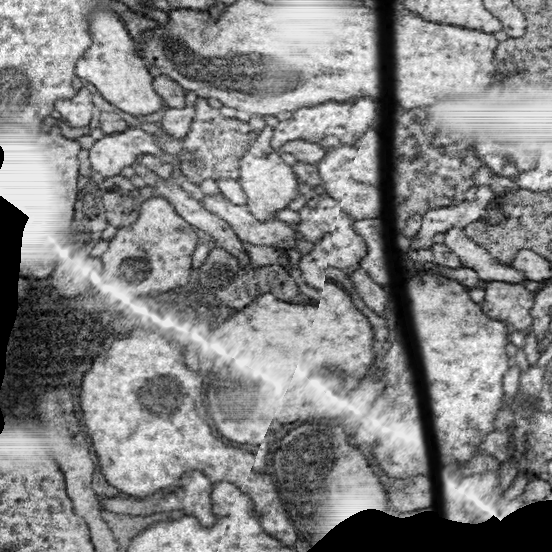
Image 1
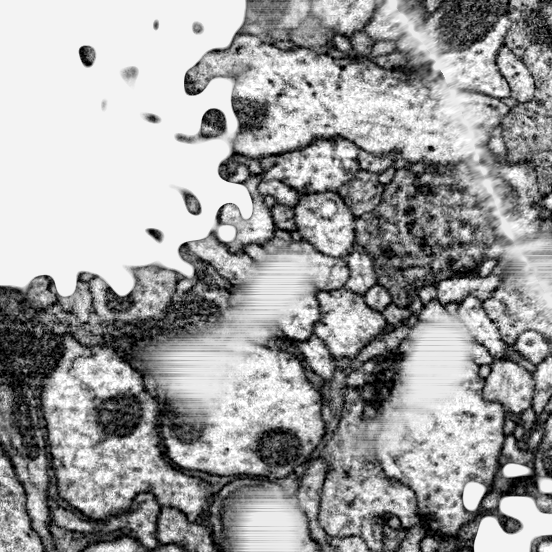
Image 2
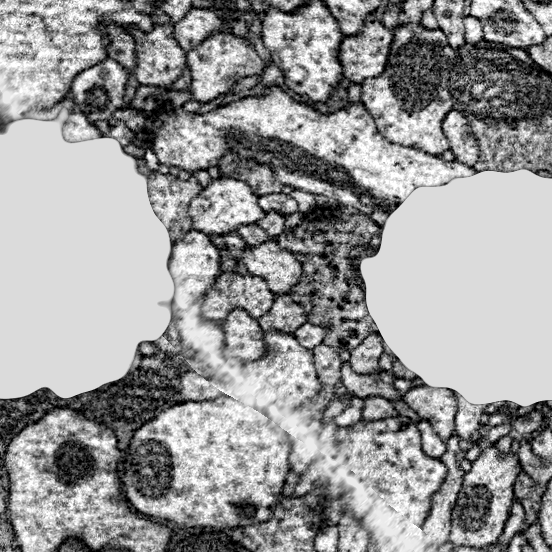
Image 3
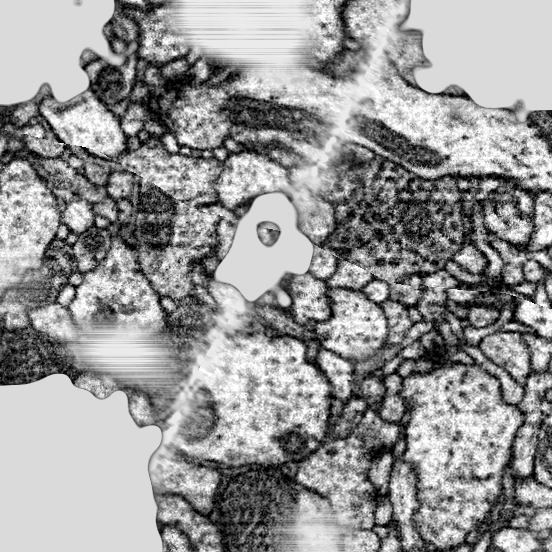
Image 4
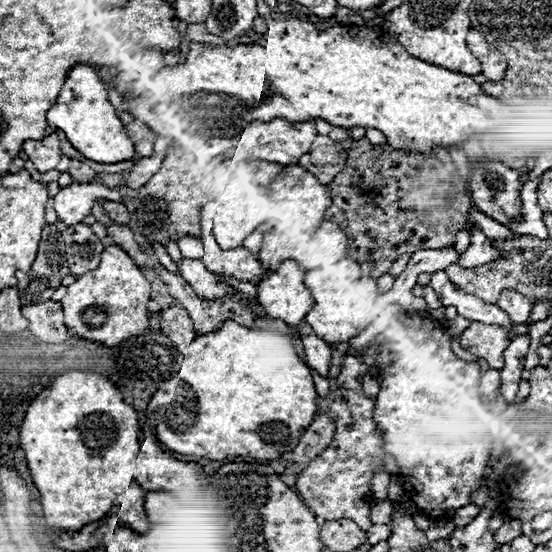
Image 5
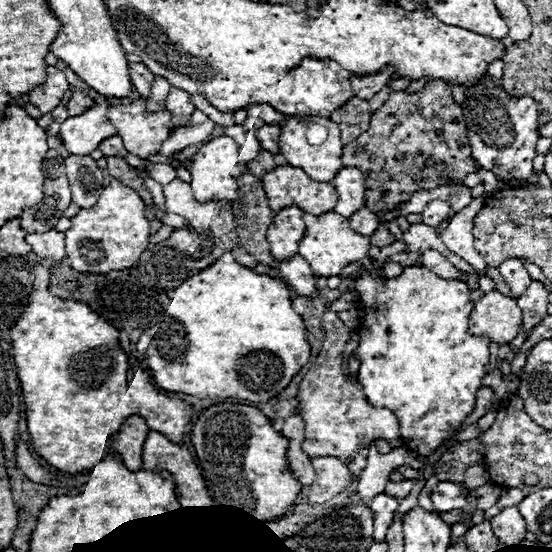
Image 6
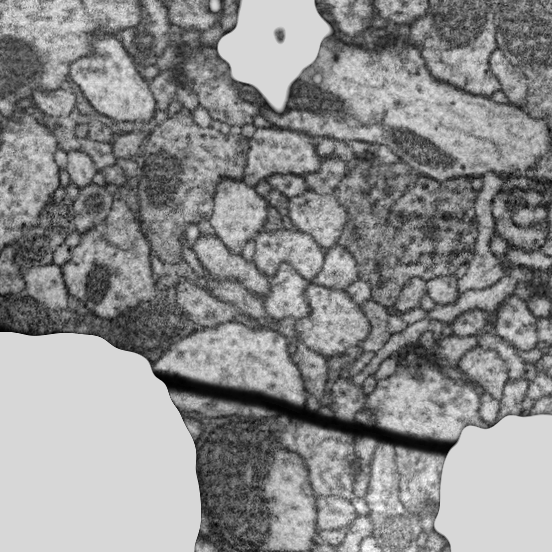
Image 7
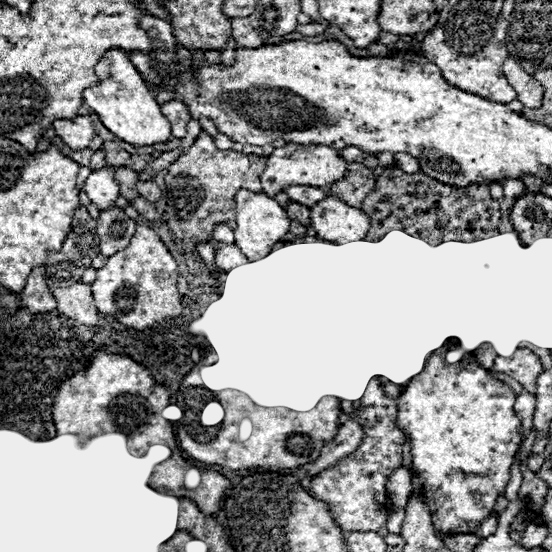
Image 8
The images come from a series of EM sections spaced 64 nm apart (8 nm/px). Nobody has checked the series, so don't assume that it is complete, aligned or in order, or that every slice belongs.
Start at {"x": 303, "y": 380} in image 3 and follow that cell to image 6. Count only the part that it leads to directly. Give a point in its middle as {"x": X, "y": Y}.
{"x": 330, "y": 246}

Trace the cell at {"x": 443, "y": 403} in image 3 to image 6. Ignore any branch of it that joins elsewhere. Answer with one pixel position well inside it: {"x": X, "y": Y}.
{"x": 499, "y": 318}

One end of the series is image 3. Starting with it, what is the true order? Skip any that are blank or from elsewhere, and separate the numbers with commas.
3, 4, 7, 8, 5, 1, 2, 6

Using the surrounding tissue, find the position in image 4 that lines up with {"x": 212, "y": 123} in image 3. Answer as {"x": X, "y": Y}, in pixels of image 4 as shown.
{"x": 228, "y": 101}

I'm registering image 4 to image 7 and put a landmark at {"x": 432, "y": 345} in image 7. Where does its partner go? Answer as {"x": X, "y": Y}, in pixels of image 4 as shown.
{"x": 452, "y": 336}

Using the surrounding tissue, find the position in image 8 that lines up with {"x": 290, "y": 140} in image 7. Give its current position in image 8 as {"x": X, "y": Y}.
{"x": 311, "y": 156}

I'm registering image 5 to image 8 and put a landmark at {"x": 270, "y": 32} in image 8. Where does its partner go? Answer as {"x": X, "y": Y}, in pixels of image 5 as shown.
{"x": 225, "y": 38}

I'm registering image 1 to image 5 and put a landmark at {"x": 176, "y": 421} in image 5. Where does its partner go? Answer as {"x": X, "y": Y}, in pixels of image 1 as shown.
{"x": 237, "y": 411}

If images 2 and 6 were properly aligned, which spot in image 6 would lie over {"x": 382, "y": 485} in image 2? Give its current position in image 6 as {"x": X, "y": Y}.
{"x": 368, "y": 411}

